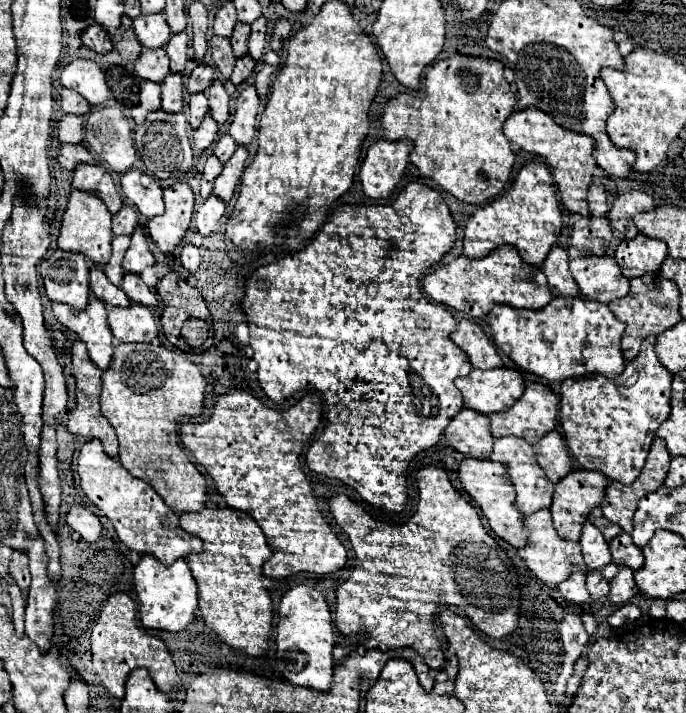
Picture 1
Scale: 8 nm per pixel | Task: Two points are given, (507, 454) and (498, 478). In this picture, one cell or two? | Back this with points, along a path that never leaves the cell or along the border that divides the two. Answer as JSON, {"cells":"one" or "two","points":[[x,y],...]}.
{"cells":"two","points":[[490,460],[505,465],[505,470],[507,470],[509,478],[515,487],[515,508],[525,516]]}

